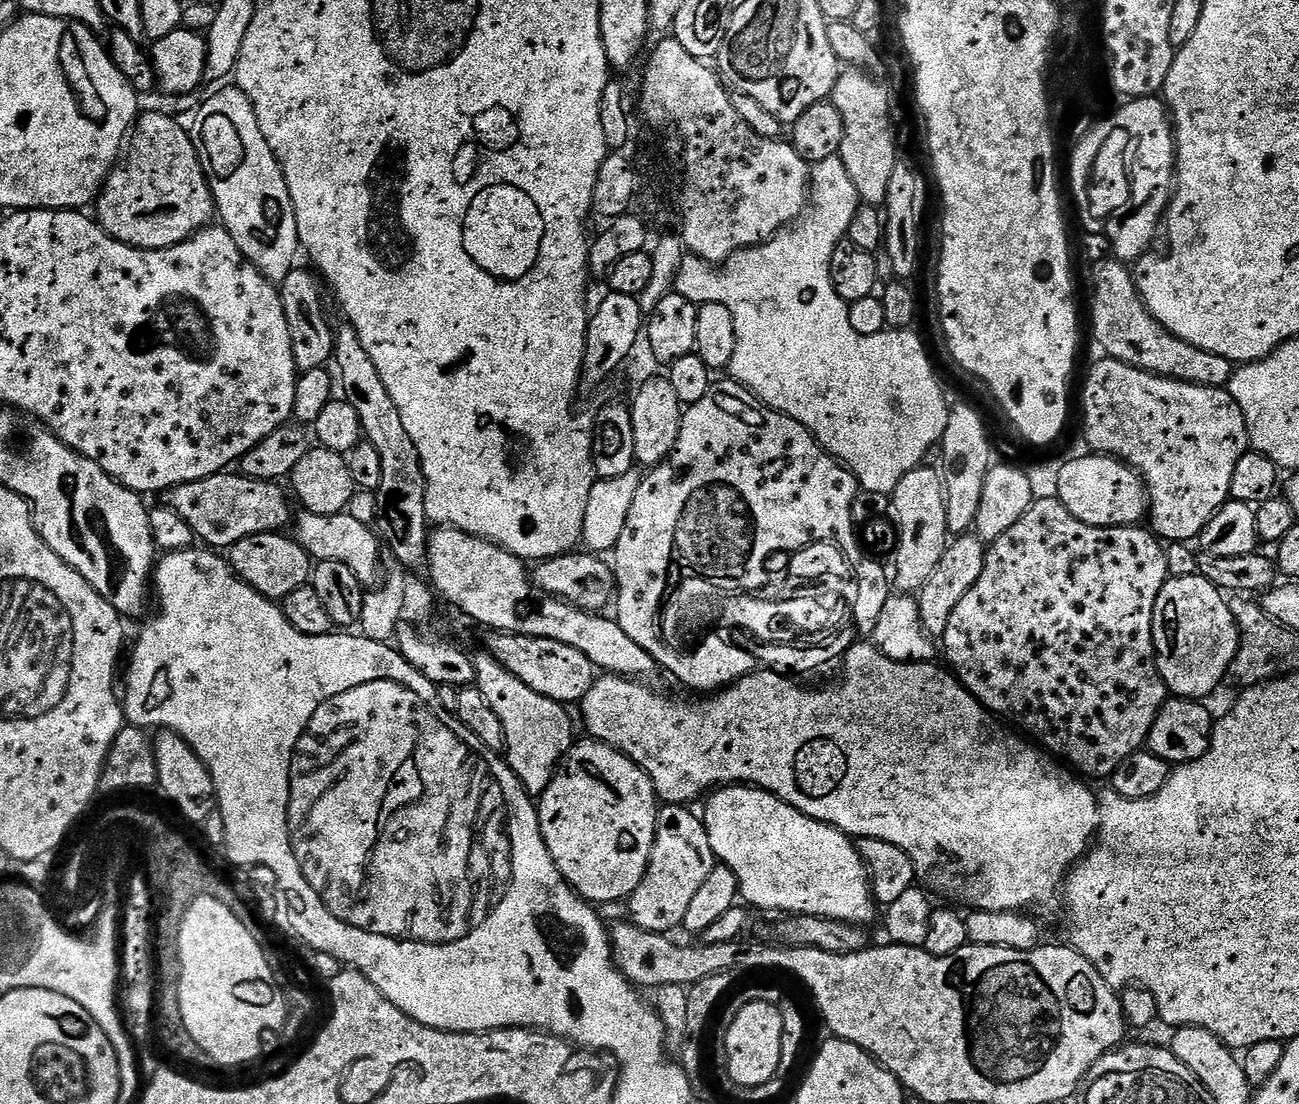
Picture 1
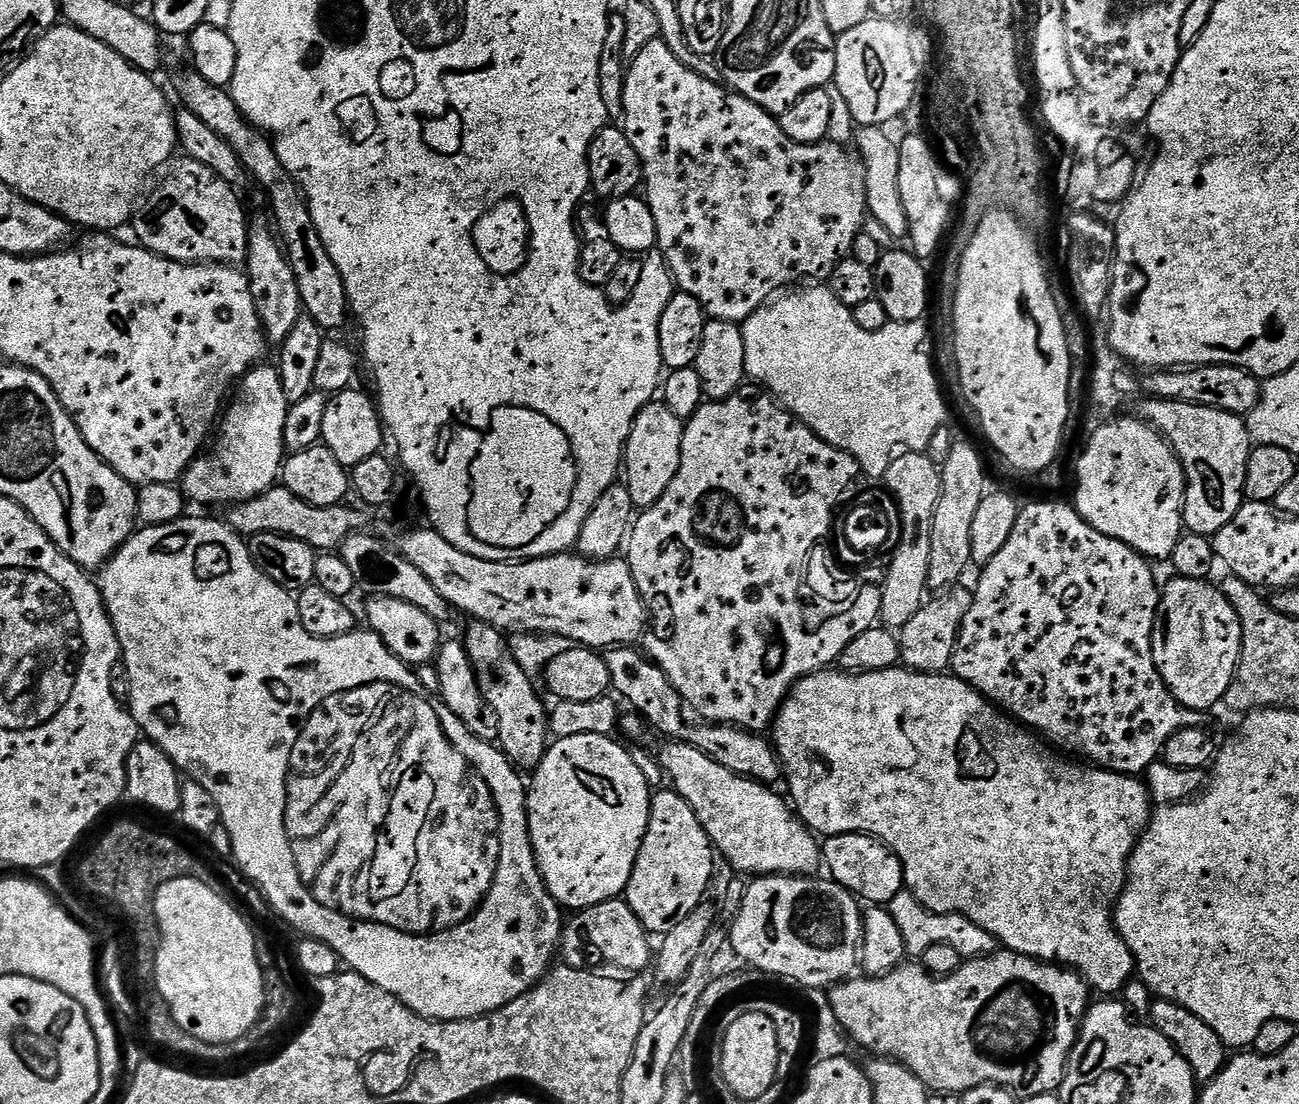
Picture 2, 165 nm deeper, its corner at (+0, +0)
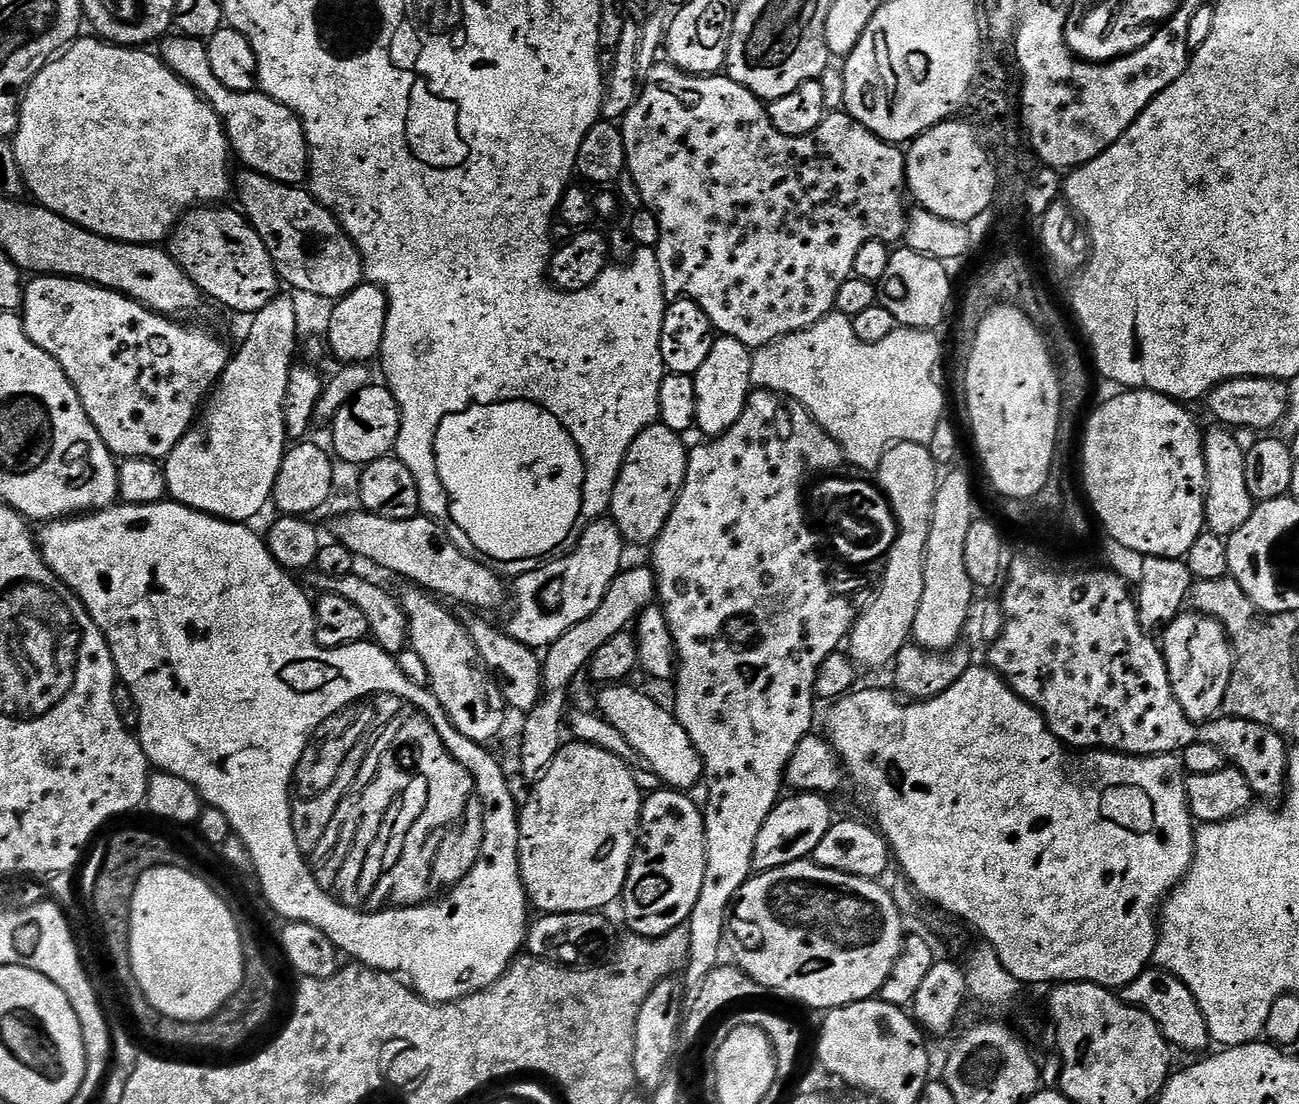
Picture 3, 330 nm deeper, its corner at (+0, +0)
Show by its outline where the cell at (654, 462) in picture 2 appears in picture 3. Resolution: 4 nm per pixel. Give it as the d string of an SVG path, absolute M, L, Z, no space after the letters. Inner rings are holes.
M657 422L642 430L638 438L634 438L626 454L620 480L612 491L610 518L629 545L655 544L674 510L688 473L689 449L684 448L680 440L683 440L681 433Z

